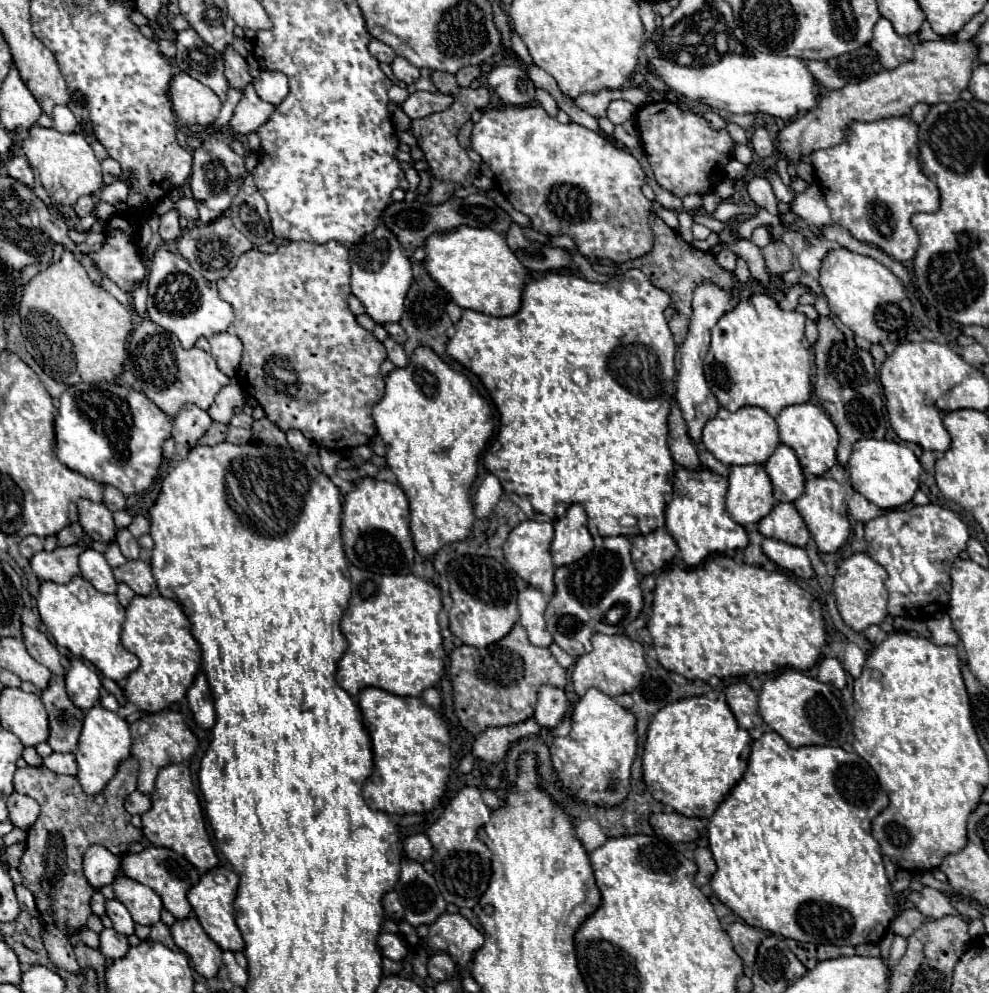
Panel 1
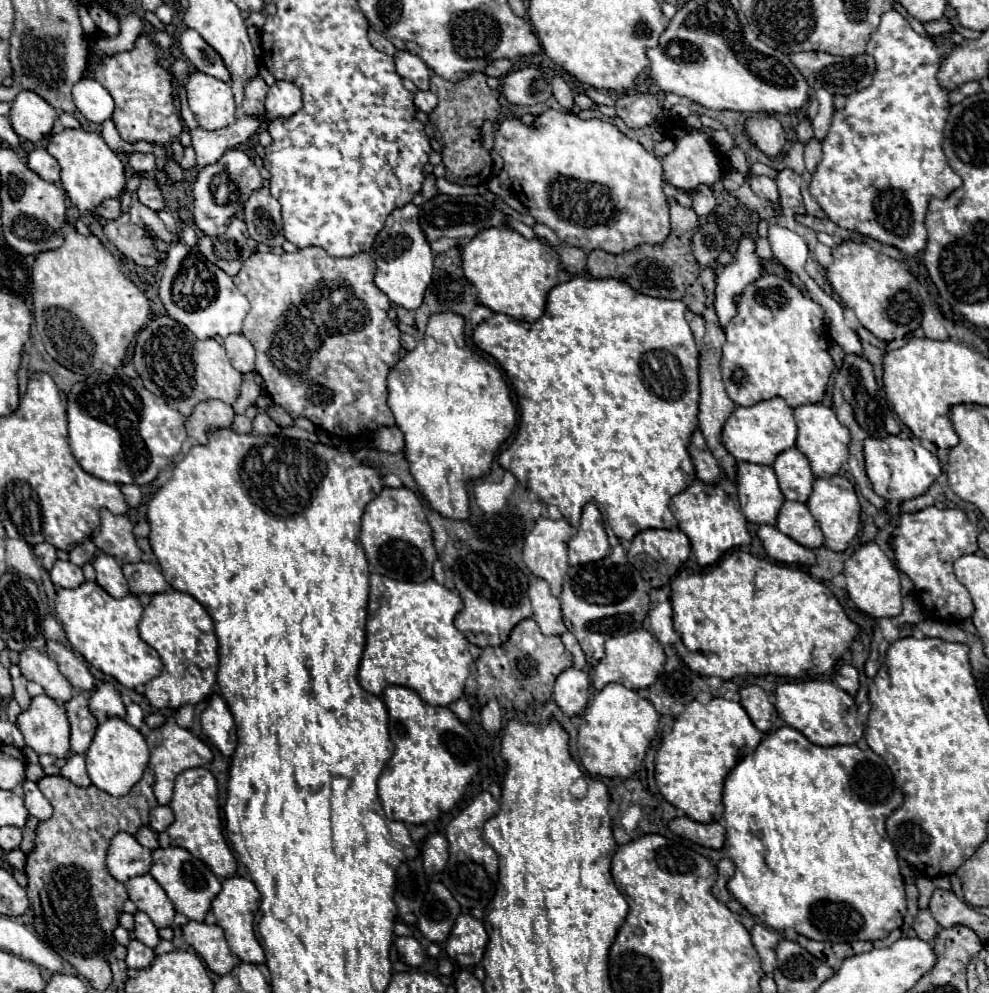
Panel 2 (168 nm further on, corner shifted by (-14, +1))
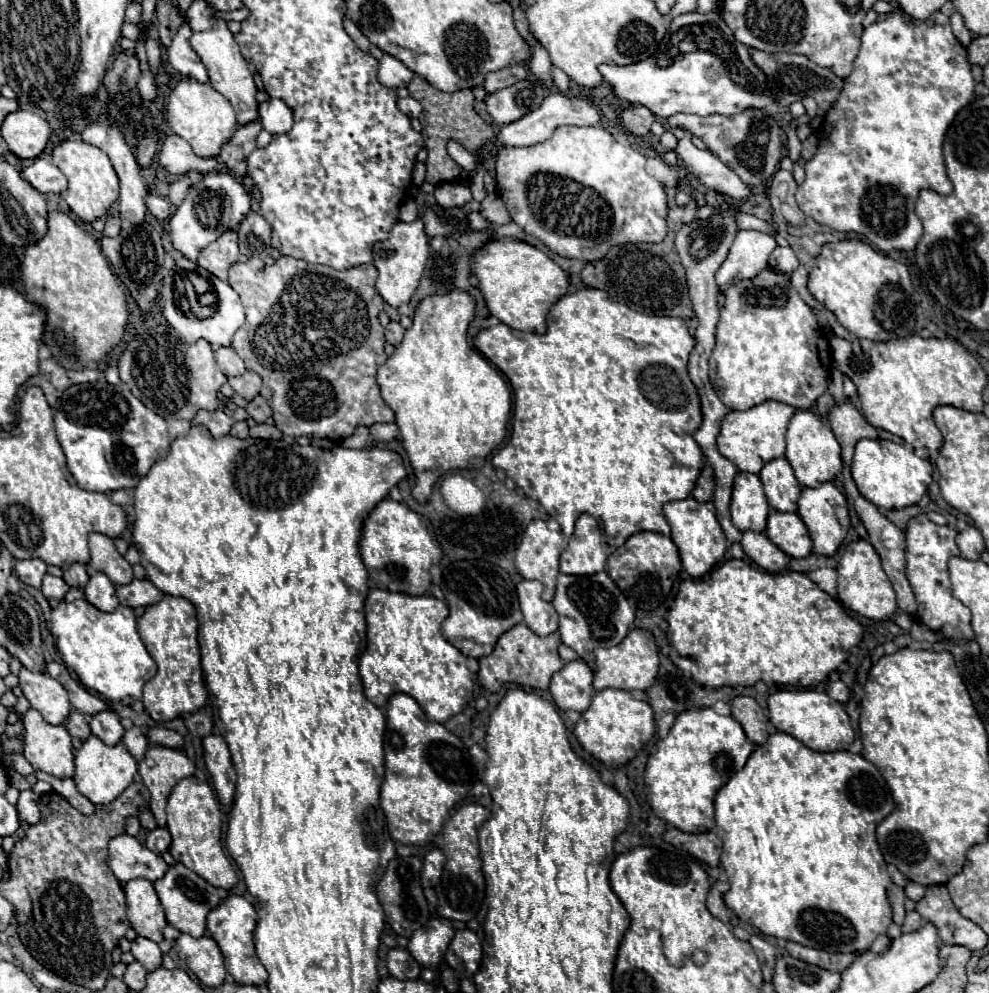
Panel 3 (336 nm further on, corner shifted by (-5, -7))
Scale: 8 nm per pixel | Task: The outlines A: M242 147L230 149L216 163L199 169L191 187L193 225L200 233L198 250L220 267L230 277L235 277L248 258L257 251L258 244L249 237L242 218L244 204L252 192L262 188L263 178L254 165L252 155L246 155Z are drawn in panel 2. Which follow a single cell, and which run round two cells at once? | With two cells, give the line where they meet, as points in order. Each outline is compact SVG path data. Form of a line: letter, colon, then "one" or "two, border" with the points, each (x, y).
A: two, border (241, 217), (235, 215), (220, 235), (200, 234)

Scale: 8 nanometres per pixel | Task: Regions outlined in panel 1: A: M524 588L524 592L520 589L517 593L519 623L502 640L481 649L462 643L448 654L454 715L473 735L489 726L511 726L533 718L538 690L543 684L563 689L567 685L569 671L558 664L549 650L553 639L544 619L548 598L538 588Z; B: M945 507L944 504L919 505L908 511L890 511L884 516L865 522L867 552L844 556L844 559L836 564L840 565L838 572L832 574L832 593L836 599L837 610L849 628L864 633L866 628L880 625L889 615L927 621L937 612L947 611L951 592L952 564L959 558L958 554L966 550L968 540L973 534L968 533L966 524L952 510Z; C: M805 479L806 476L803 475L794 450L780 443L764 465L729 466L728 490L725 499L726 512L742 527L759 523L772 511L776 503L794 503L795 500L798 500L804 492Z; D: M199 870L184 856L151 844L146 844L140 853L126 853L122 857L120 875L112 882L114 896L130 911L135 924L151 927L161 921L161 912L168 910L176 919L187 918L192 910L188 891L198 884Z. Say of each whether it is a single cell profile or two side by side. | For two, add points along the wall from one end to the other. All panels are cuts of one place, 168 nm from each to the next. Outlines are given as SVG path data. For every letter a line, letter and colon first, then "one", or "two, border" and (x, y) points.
A: two, border (519, 623), (532, 643), (548, 647)
B: two, border (866, 553), (886, 572), (883, 585), (887, 591), (886, 608), (889, 614)
C: two, border (764, 465), (763, 469), (771, 484), (773, 497), (777, 502)
D: two, border (120, 875), (127, 875), (147, 885), (161, 900), (163, 908)

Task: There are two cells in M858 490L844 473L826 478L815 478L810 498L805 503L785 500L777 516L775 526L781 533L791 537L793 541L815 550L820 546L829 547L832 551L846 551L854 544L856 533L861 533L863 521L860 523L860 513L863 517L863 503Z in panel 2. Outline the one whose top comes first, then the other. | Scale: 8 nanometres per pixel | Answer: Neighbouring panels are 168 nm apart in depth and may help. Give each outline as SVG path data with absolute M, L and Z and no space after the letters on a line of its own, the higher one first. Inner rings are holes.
M844 473L831 475L826 478L815 478L813 490L810 498L806 500L806 506L812 513L812 517L818 521L820 529L823 533L823 546L829 547L832 551L846 551L849 545L854 544L856 533L861 533L863 521L860 523L860 513L863 517L863 503L861 501L858 490Z
M785 500L778 513L775 526L781 533L788 535L804 547L815 550L823 546L824 537L820 525L812 517L805 503Z

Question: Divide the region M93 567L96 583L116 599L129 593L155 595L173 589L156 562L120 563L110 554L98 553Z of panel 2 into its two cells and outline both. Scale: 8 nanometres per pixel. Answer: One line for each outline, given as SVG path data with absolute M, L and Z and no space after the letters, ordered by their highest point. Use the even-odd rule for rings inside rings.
M98 553L93 567L96 570L96 583L106 593L116 599L121 599L129 594L129 586L117 558L107 553Z
M156 562L121 563L129 593L138 596L141 593L155 595L155 593L167 593L173 588L167 583L161 568Z

